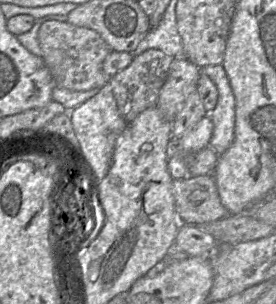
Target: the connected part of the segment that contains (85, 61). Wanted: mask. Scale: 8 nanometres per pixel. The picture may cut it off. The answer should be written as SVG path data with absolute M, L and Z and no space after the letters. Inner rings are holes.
M67 21L44 22L38 31L42 59L49 69L55 87L71 91L101 89L112 77L103 72L103 61L113 51L94 30L70 24Z

